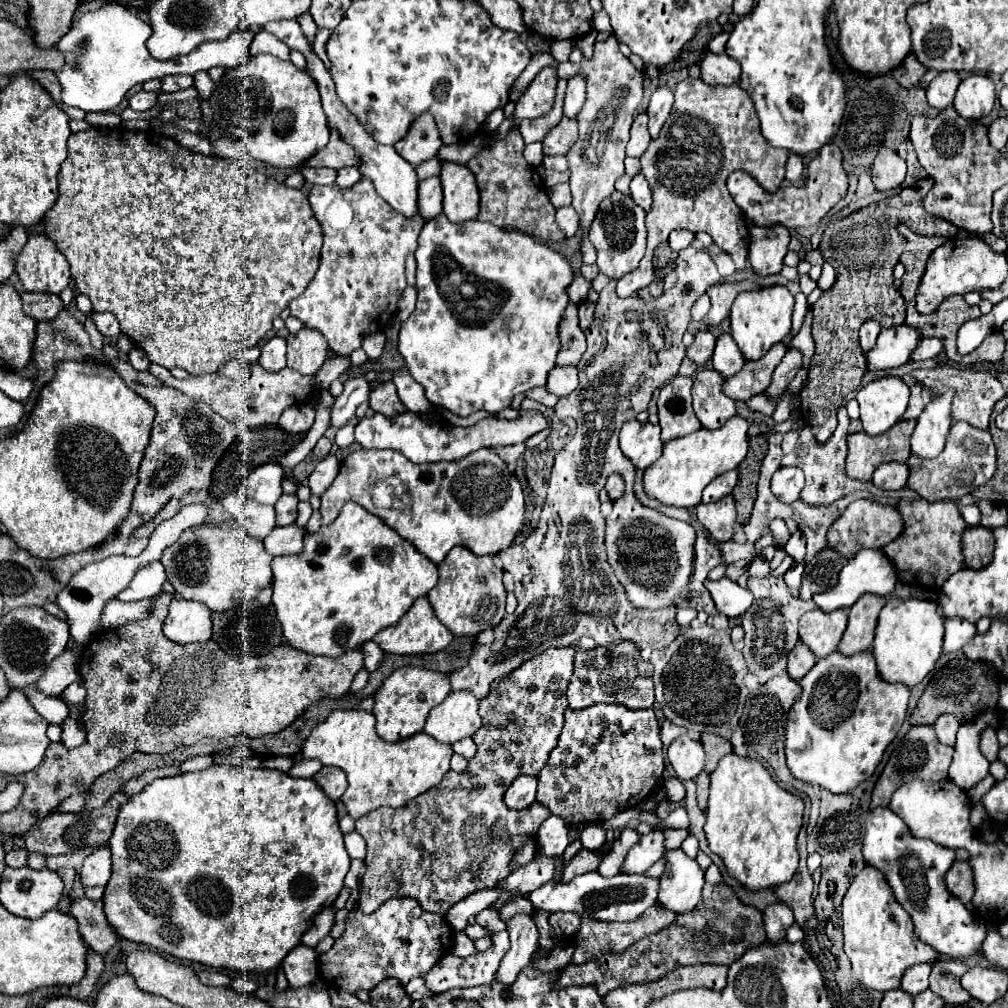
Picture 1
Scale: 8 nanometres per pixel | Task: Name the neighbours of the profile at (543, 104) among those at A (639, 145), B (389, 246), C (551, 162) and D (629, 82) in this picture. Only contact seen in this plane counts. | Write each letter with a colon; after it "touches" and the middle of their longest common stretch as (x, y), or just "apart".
A: apart
B: apart
C: apart
D: touches (556, 72)

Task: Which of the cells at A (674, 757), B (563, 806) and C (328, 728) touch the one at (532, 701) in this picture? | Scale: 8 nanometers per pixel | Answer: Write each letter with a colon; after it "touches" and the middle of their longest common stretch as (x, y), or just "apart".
A: apart
B: touches (556, 742)
C: touches (406, 804)

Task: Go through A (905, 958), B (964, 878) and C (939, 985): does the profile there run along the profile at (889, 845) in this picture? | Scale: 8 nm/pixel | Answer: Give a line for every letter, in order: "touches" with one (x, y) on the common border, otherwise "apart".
A: touches (902, 907)
B: touches (950, 891)
C: touches (953, 958)

